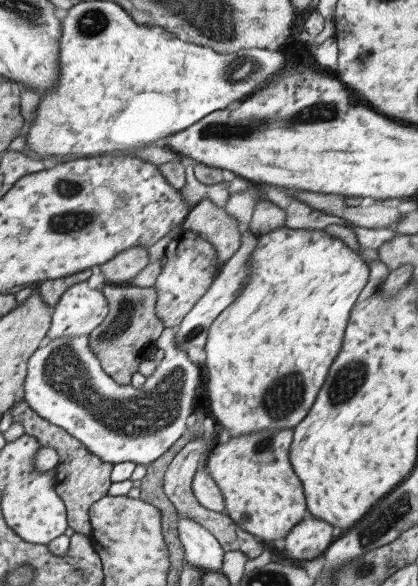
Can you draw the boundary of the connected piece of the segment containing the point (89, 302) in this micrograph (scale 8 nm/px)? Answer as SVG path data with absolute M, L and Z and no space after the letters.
M87 281L72 285L54 305L48 339L87 335L101 325L110 307L101 289L91 289Z

